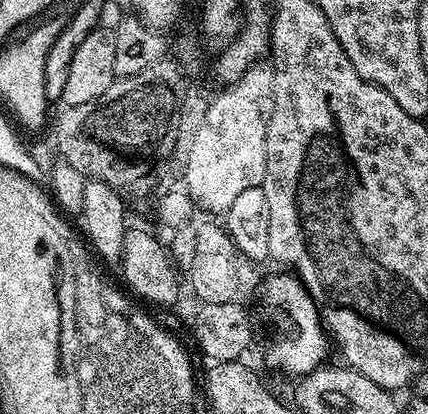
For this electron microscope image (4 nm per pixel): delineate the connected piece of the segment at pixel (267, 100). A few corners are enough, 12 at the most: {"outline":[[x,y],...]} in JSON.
{"outline":[[272,65],[210,101],[184,189],[217,216],[265,177]]}

